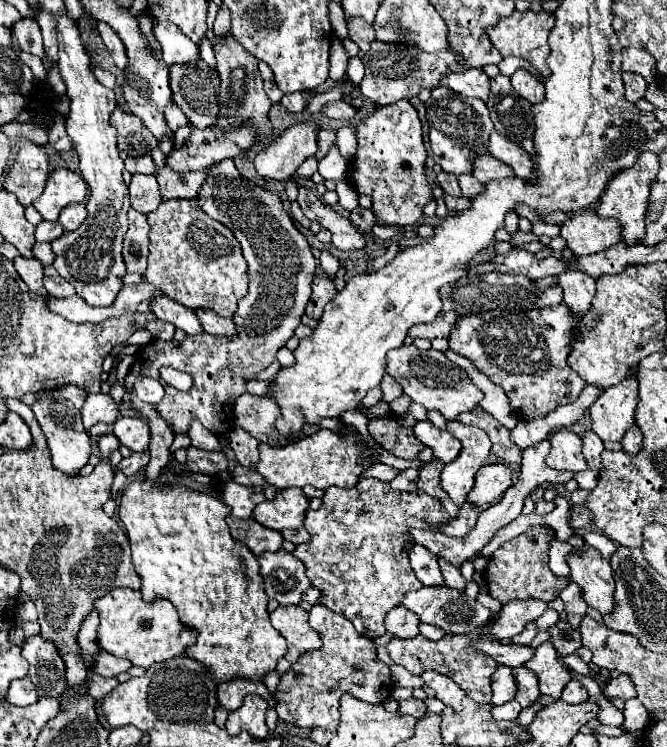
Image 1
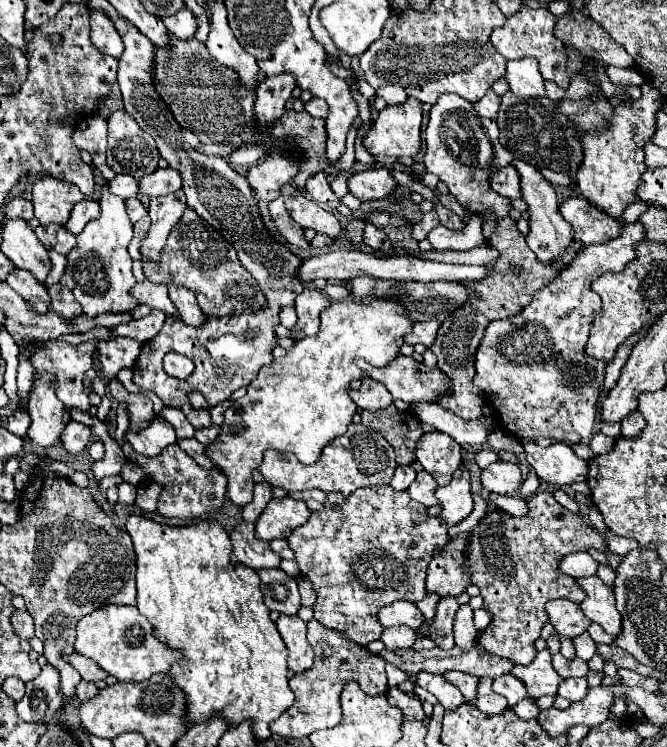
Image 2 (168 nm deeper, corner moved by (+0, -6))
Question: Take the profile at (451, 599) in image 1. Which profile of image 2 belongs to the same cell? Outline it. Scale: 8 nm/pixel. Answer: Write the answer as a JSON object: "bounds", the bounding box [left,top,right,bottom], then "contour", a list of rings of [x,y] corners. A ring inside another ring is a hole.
{"bounds":[378,601,422,629],"contour":[[[396,601],[392,605],[382,607],[382,611],[378,611],[378,621],[382,623],[382,627],[404,625],[410,629],[418,629],[422,625],[422,613],[410,601]]]}

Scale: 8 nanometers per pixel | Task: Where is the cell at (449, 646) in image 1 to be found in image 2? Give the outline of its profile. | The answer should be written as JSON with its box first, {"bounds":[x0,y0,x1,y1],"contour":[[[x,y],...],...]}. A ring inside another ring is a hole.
{"bounds":[444,671,478,701],"contour":[[[448,671],[448,673],[444,673],[444,677],[446,677],[452,685],[456,685],[456,687],[462,691],[462,695],[464,695],[466,699],[472,701],[472,699],[476,697],[478,677],[466,675],[466,673],[460,673],[460,671]]]}

